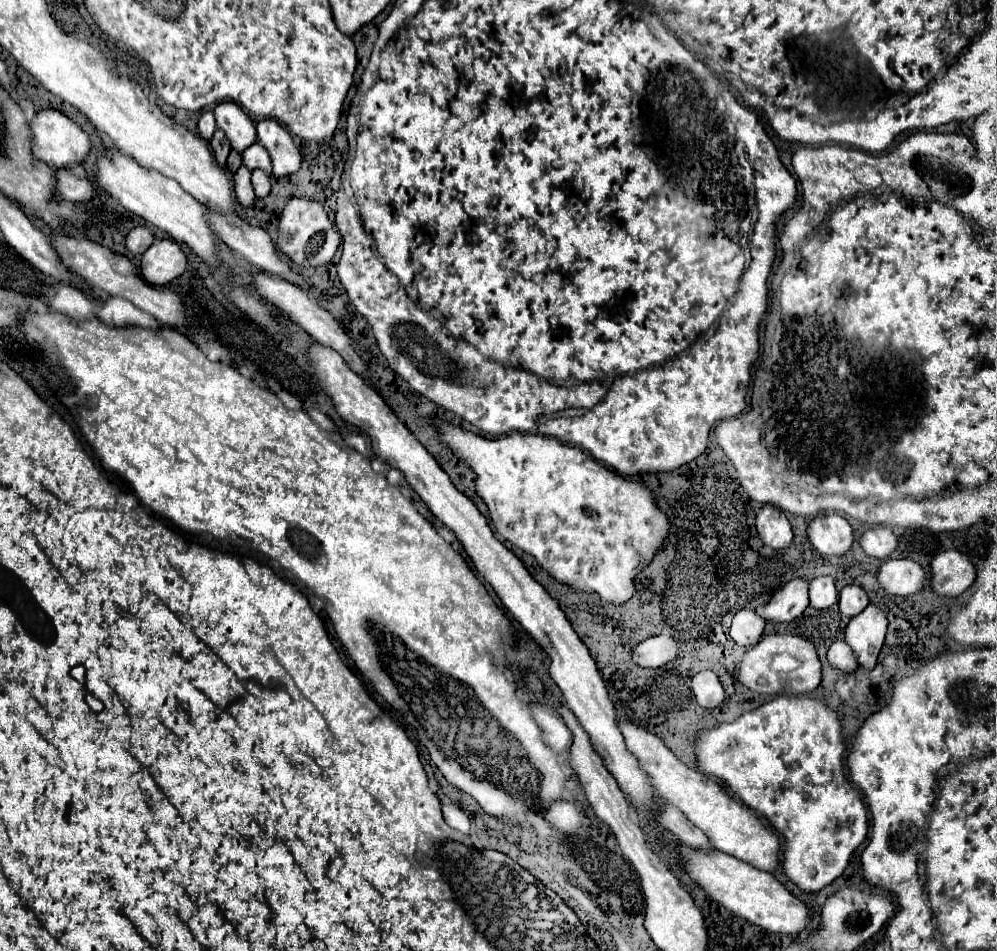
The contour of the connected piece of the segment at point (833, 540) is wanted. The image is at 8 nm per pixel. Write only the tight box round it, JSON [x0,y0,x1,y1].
[808,514,852,556]

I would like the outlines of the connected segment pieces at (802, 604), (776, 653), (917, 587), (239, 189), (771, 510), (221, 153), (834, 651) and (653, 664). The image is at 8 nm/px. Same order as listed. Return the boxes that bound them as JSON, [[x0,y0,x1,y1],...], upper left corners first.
[[756,578,808,622],[738,634,822,694],[878,558,928,596],[234,164,256,206],[756,504,794,548],[210,128,230,166],[828,642,858,672],[634,634,680,668]]

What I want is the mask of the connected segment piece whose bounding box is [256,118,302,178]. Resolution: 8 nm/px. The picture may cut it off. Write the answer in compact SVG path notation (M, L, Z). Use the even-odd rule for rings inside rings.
M270 118L260 120L256 128L258 128L258 142L268 150L272 158L272 174L278 178L298 172L302 164L302 154L294 144L292 136L276 120Z

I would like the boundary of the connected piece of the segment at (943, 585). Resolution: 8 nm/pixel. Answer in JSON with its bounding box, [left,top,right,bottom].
[930,550,976,596]

